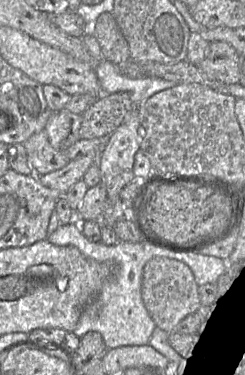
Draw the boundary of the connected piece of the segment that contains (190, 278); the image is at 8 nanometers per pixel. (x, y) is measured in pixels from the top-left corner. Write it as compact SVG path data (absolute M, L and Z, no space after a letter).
M154 257L144 266L141 286L142 300L156 327L168 334L200 307L198 285L190 268L183 262L166 257Z

